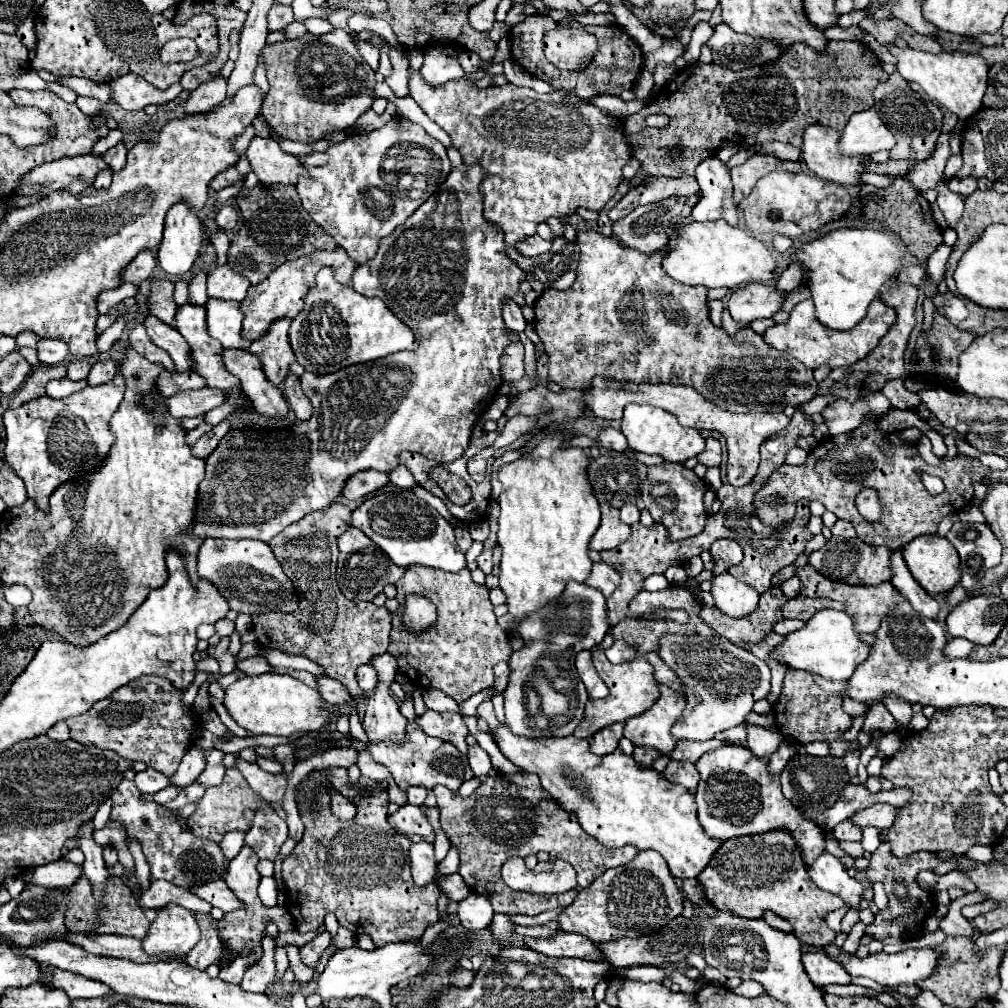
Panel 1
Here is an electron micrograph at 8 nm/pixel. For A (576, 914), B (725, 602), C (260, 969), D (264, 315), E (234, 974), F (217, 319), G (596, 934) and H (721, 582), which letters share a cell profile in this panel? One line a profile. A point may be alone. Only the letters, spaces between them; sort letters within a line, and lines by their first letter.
A G
B H
C
D
E
F

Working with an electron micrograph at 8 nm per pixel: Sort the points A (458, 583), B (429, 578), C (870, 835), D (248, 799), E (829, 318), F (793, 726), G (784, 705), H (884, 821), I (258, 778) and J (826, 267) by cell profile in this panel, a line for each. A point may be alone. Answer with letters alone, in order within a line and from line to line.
A B
C
D
E J
F G
H
I

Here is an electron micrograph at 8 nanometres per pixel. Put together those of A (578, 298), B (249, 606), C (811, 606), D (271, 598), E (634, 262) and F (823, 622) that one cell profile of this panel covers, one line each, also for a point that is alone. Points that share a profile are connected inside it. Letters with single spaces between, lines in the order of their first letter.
A E
B D
C
F

